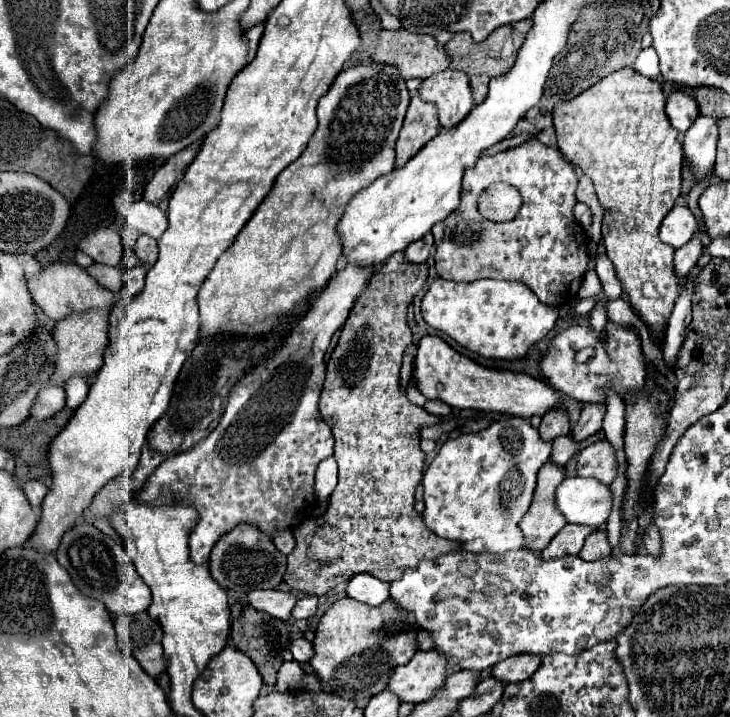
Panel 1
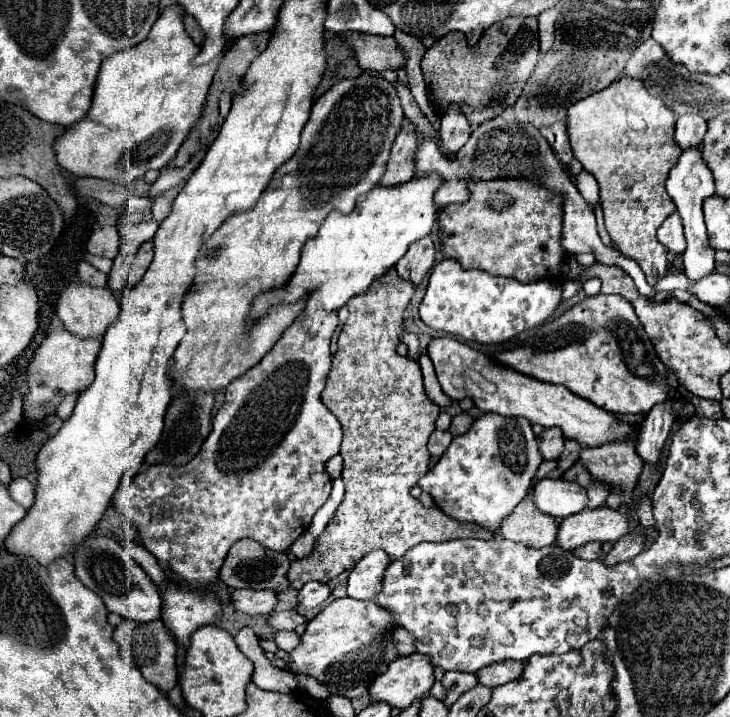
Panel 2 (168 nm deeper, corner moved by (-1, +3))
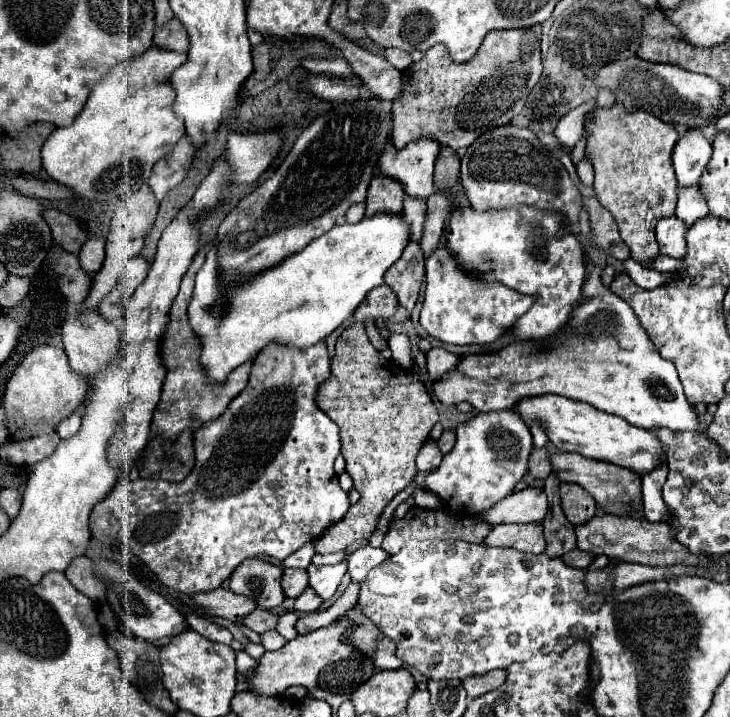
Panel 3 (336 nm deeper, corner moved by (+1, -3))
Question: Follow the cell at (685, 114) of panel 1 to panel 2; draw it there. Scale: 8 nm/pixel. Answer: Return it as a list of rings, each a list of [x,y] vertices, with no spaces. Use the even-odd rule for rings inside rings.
[[[698,114],[678,116],[676,132],[674,132],[674,142],[682,150],[700,148],[704,134],[706,134],[706,120],[704,118],[698,118]]]

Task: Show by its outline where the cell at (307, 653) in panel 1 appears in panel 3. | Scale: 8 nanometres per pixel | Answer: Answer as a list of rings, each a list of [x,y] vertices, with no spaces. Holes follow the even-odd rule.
[[[276,630],[264,632],[260,638],[262,638],[262,646],[264,646],[266,650],[280,650],[280,648],[286,644],[286,638],[282,638]]]

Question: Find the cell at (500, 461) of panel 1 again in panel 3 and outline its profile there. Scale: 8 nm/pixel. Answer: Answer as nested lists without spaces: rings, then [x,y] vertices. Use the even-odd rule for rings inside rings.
[[[512,410],[500,412],[480,412],[472,420],[460,424],[456,428],[456,446],[444,456],[442,464],[430,472],[424,484],[410,484],[404,488],[384,510],[378,530],[372,535],[369,544],[380,547],[384,532],[388,528],[394,508],[400,502],[406,502],[414,496],[416,490],[428,490],[440,498],[446,510],[462,510],[464,514],[478,516],[492,508],[492,504],[500,502],[504,496],[514,492],[514,486],[528,474],[528,456],[532,452],[532,434],[522,418],[518,418]]]

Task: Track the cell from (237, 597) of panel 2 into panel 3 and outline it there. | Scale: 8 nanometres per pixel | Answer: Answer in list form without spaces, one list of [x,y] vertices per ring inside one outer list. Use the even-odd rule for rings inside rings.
[[[216,588],[212,592],[202,592],[194,596],[196,604],[202,606],[202,610],[210,616],[220,616],[230,622],[242,622],[258,604],[254,600],[248,600],[248,596],[234,594],[230,590]]]

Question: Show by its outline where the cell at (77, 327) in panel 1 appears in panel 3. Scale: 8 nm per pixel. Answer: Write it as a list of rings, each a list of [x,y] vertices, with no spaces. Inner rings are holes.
[[[40,346],[32,350],[16,368],[12,378],[6,384],[4,392],[4,410],[6,426],[12,440],[24,440],[30,436],[42,436],[54,432],[58,422],[78,410],[88,394],[90,382],[86,376],[76,374],[62,348]]]

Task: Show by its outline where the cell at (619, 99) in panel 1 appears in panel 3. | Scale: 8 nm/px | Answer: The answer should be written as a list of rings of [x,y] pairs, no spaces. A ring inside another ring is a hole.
[[[624,104],[596,108],[590,112],[590,122],[586,122],[586,160],[594,166],[596,198],[614,216],[620,236],[630,248],[630,256],[646,268],[652,268],[652,262],[660,256],[658,242],[654,238],[654,228],[658,220],[672,216],[676,208],[678,182],[672,168],[672,148],[678,142],[678,138],[680,134],[672,124],[666,124],[648,112],[628,112]]]

